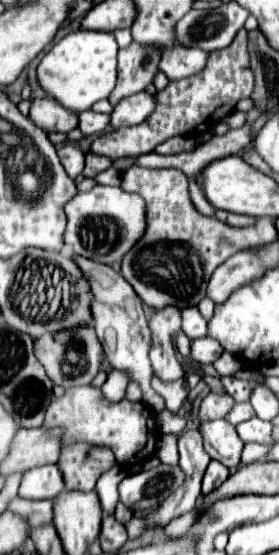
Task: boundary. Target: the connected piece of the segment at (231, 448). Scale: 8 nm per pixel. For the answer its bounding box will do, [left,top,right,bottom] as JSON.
[200,419,244,469]

